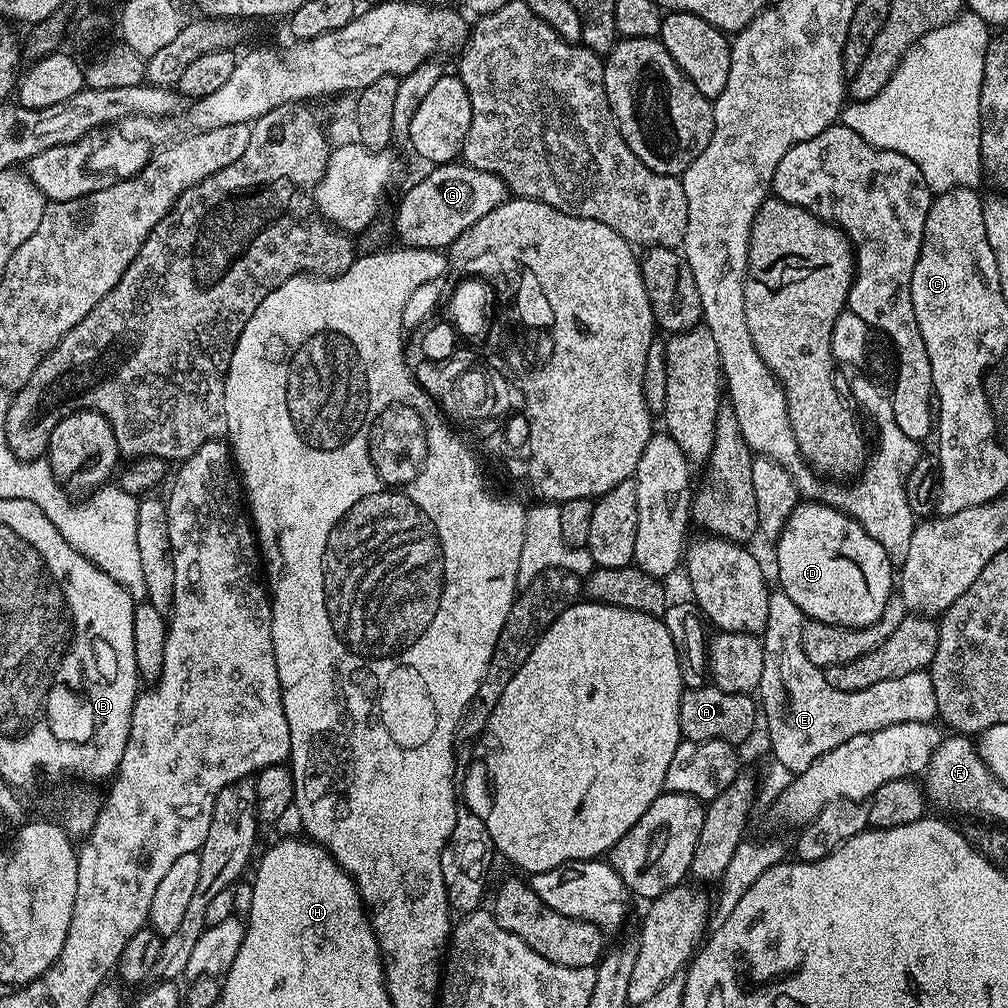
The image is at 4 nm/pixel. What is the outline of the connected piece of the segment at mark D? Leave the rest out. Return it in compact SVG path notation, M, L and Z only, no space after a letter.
M823 502L797 503L782 530L782 534L775 541L775 548L777 558L775 575L780 578L779 591L784 592L790 598L790 602L794 602L794 606L798 606L798 610L804 612L808 620L826 622L843 628L865 628L874 622L878 622L878 618L882 618L882 614L888 605L888 599L894 594L894 565L892 559L886 554L886 550L882 550L882 546L878 542L874 542L874 538L870 538L870 534L866 534L864 527L853 516L849 516L847 512L842 512L840 509L833 508L832 505Z

